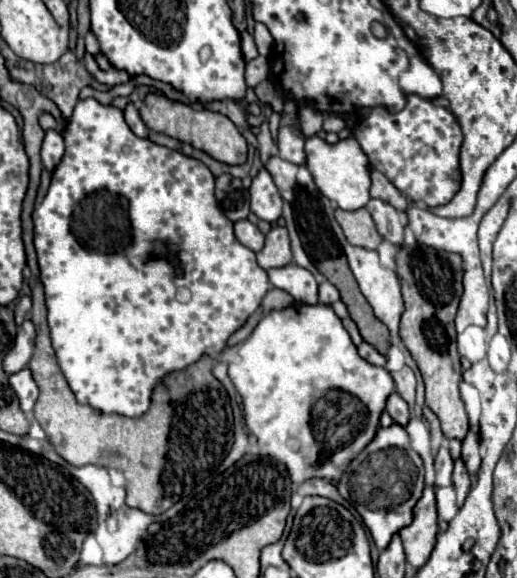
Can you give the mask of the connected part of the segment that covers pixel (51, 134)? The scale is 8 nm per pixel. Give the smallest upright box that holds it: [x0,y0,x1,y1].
[41,131,65,171]

